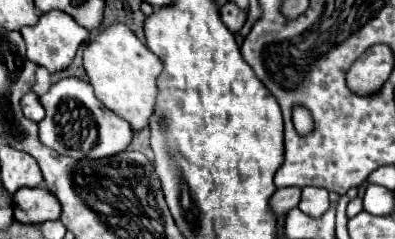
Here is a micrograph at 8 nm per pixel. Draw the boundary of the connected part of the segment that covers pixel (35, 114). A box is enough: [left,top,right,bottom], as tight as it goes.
[21,91,45,123]

